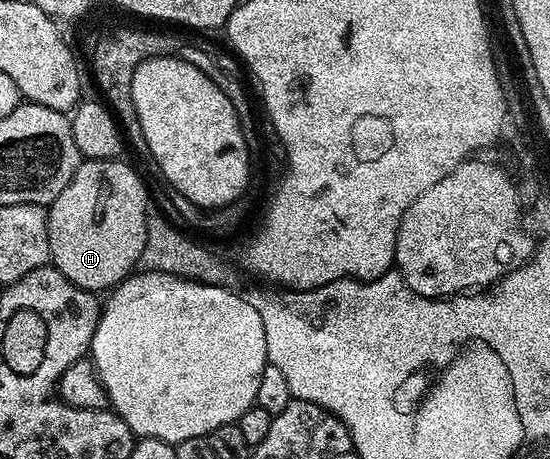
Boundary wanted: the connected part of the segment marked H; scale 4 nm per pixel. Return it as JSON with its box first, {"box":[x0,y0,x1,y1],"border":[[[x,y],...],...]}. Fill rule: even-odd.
{"box":[47,160,150,291],"border":[[[81,160],[62,195],[47,206],[50,261],[70,283],[93,291],[111,290],[140,265],[150,216],[144,181],[124,162]]]}

